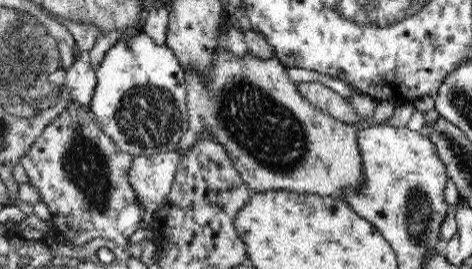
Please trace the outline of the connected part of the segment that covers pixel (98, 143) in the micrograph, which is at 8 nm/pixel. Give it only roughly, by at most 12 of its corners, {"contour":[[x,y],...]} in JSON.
{"contour":[[73,101],[20,163],[83,246],[126,251],[145,208],[134,156]]}

